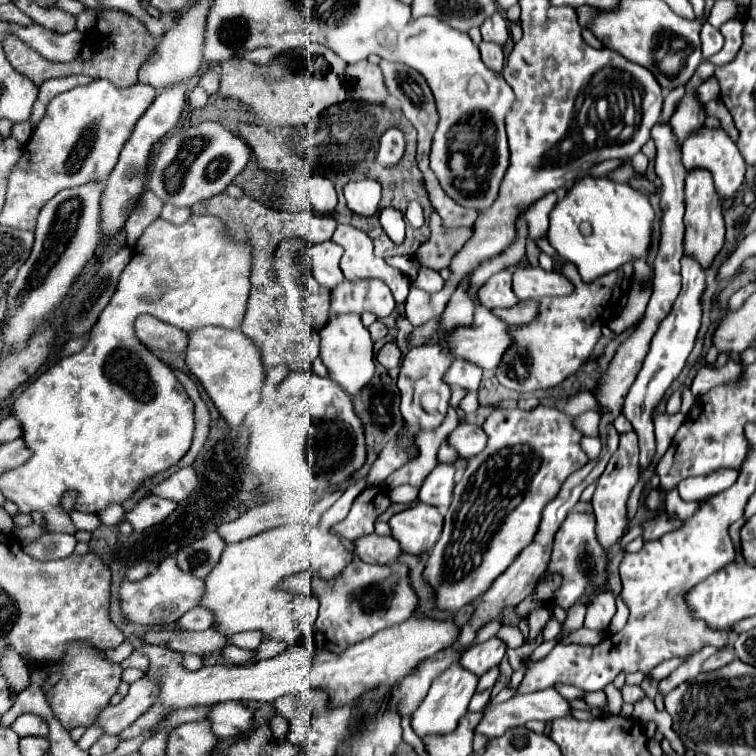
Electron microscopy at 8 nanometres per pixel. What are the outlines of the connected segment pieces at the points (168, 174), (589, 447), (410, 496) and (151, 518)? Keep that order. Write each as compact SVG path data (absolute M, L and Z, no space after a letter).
M205 121L197 127L189 127L167 137L155 159L149 173L147 187L163 201L175 207L191 207L199 201L211 199L217 193L223 193L235 175L249 161L249 147L243 139L235 137L221 123Z
M585 437L585 439L581 439L581 447L585 449L585 453L591 459L597 459L599 453L601 453L601 441L597 437Z
M401 485L388 492L392 503L410 504L417 499L418 489L411 485Z
M149 495L145 499L141 499L133 511L129 511L125 515L125 519L133 525L133 531L143 531L147 527L153 527L157 523L161 523L165 517L169 517L175 511L177 503L157 497L157 495Z

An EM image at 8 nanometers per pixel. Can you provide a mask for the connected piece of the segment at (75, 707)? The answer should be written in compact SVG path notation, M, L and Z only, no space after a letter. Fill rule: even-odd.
M71 643L67 647L65 657L59 663L63 663L63 677L55 687L47 691L49 705L65 729L71 731L77 725L87 727L95 721L99 709L109 704L113 693L117 692L123 668L117 663L103 659L101 653L87 643Z

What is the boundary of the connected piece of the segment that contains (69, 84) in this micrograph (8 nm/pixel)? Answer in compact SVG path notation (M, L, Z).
M73 75L73 77L61 77L61 79L45 81L45 83L39 87L39 97L37 97L35 105L33 105L33 115L31 115L31 119L29 119L31 125L35 127L35 125L41 121L41 117L45 115L45 107L47 107L47 103L49 103L53 97L57 97L59 93L65 93L65 91L77 87L77 85L87 85L87 83L91 83L91 81L93 81L93 79L87 77L87 75Z

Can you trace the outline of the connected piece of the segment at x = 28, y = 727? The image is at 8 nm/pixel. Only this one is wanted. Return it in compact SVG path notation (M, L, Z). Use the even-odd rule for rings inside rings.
M27 713L27 715L21 715L13 725L11 729L19 735L19 737L27 737L27 735L37 735L37 737L47 737L49 735L49 725L43 717L39 715L33 715L33 713Z

